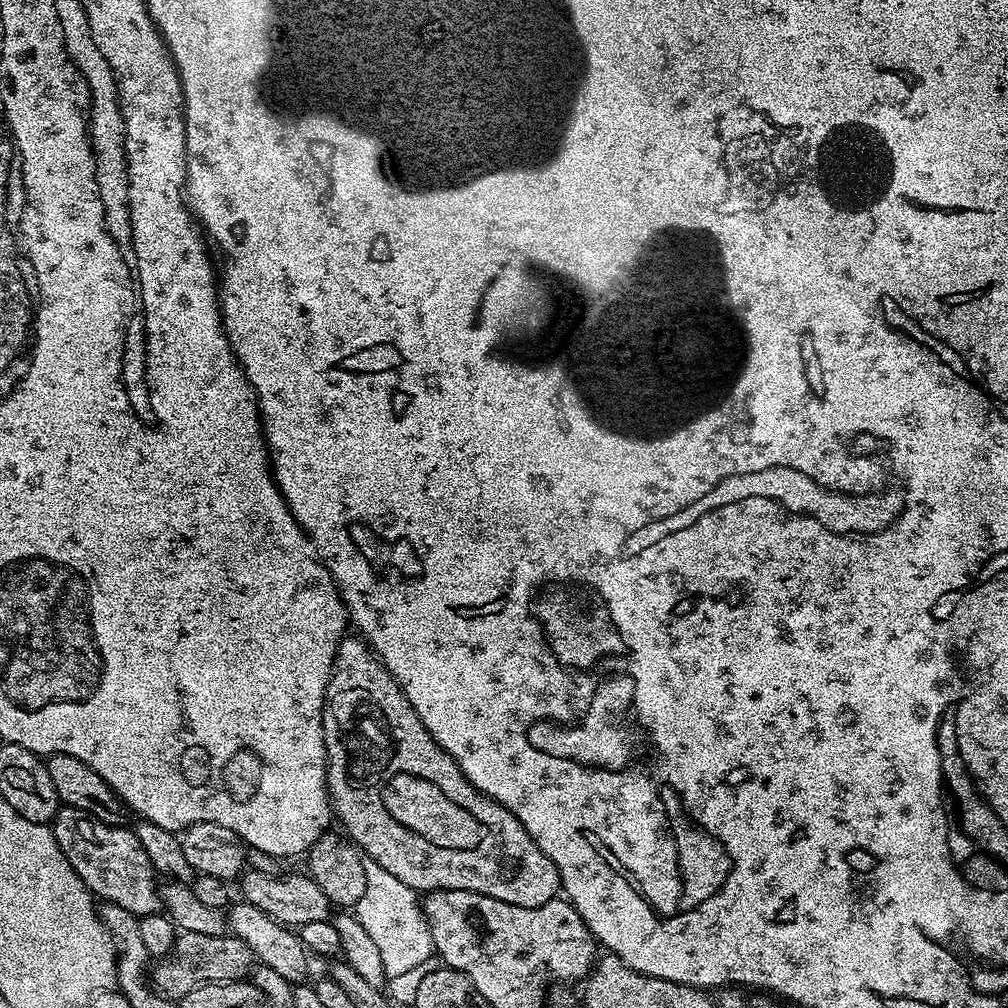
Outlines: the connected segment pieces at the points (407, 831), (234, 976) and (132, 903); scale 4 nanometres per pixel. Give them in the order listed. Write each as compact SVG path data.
M345 635L336 651L336 664L324 695L322 730L332 811L367 859L384 867L417 894L470 890L527 908L557 899L560 875L550 858L538 850L522 822L506 806L479 792L464 777L458 762L434 742L387 666L359 635Z
M180 932L174 946L166 956L155 961L150 972L150 983L168 1000L179 1001L190 990L203 984L224 984L227 980L243 980L254 967L254 955L250 946L237 936L225 934L190 934Z
M65 806L57 812L50 827L62 854L66 854L66 862L70 862L93 897L122 906L122 910L130 910L130 914L139 917L161 911L158 873L131 827L107 824L85 810Z

